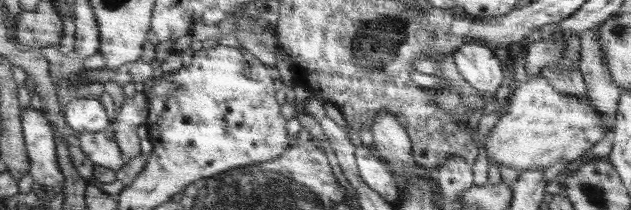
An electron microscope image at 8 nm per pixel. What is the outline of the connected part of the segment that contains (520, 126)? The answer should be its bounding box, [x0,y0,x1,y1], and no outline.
[481,75,606,174]

